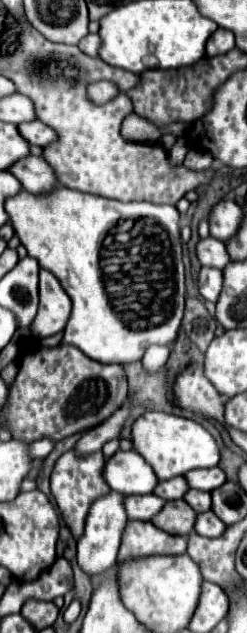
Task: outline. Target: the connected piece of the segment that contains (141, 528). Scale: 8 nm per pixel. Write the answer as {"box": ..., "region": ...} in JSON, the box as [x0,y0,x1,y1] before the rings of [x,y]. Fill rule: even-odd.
{"box":[118,521,188,561],"region":[[[128,521],[122,537],[118,561],[140,559],[150,555],[182,555],[186,553],[186,545],[188,545],[186,537],[170,535],[154,527],[154,523],[150,521],[148,523]]]}

